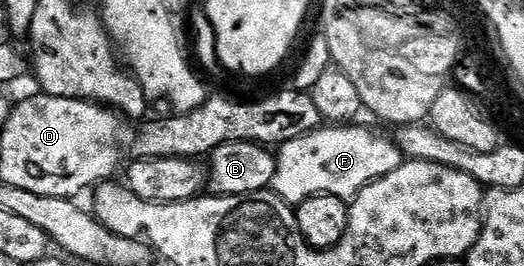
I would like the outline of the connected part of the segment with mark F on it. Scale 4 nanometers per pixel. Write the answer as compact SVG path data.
M326 124L277 147L273 193L295 208L317 194L353 200L369 182L402 166L404 155L391 139L389 142L358 125Z

